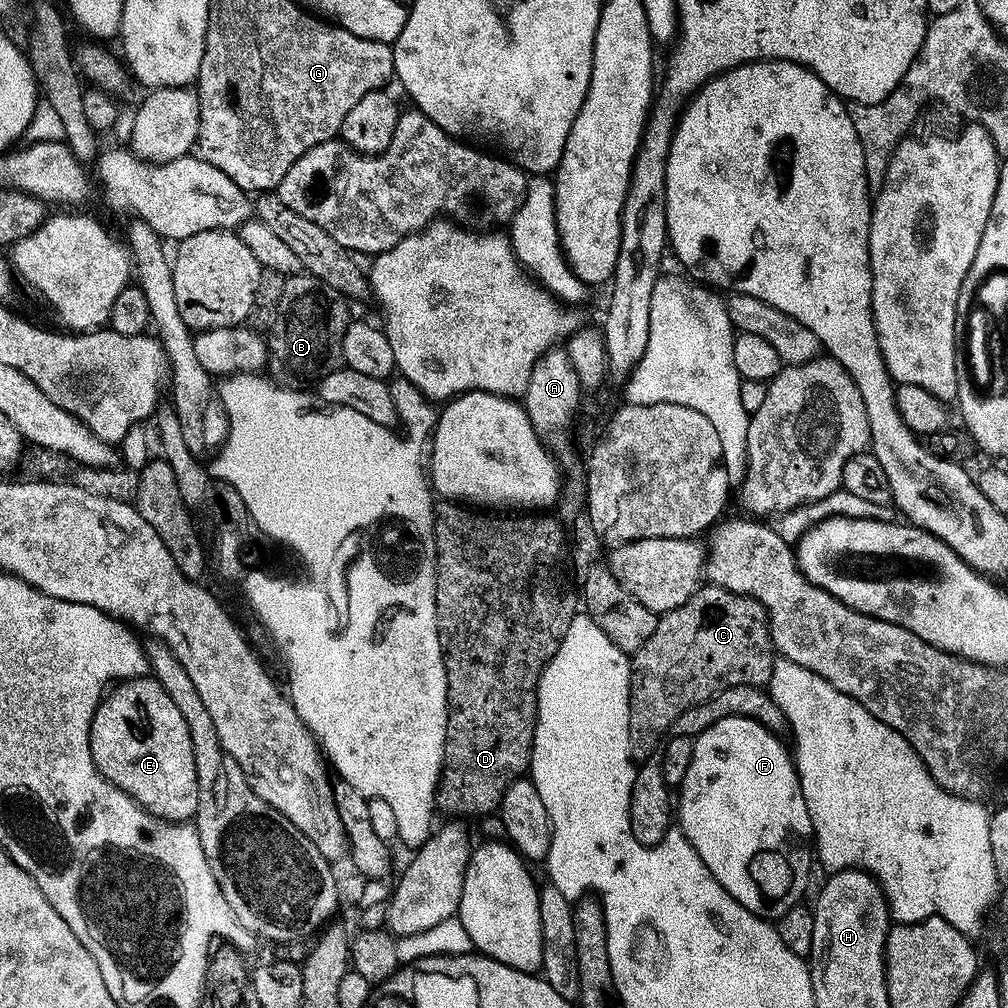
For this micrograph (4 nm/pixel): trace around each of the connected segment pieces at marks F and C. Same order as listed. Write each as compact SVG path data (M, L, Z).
M731 716L722 718L722 722L714 722L703 734L694 739L694 758L690 758L690 770L686 770L686 778L678 786L678 826L686 834L686 838L694 846L694 850L702 858L704 865L718 878L718 882L746 910L764 920L772 922L786 914L792 907L799 905L804 900L804 891L808 888L808 875L814 868L814 841L812 822L807 812L806 800L800 789L799 774L796 772L794 756L791 751L784 749L781 737L762 726L756 720Z
M705 583L691 598L682 602L682 606L663 613L657 619L654 634L646 638L639 650L631 653L630 722L634 725L635 755L648 756L656 747L657 751L678 717L686 714L686 710L722 694L722 690L730 690L730 686L764 688L772 679L777 659L778 653L772 646L772 632L768 629L768 611L754 598L734 594L721 584Z

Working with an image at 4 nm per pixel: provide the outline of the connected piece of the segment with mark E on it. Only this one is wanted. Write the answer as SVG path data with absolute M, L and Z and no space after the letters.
M151 675L117 683L101 699L90 726L90 754L101 774L135 804L142 805L157 821L188 822L195 817L198 810L198 778L194 770L190 730L170 694L166 694L166 690L162 690L160 683Z

